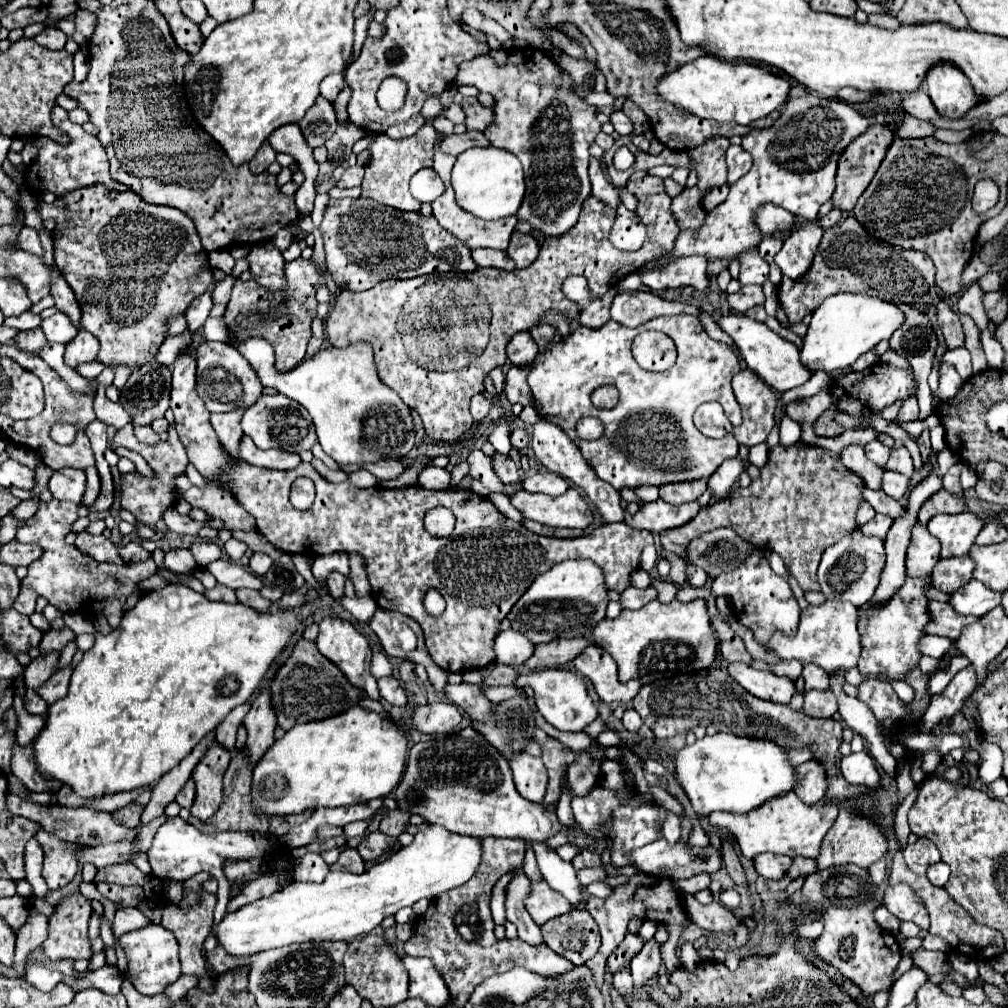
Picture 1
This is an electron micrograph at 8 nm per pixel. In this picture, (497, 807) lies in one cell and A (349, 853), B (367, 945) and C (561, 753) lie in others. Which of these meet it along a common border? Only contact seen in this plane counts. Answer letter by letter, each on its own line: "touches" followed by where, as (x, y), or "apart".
A: apart
B: apart
C: touches (544, 807)

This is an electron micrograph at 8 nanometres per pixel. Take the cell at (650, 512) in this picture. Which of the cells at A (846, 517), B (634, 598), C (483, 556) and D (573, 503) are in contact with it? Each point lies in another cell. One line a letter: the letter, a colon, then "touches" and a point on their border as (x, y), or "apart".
A: touches (682, 525)
B: apart
C: touches (641, 528)
D: apart

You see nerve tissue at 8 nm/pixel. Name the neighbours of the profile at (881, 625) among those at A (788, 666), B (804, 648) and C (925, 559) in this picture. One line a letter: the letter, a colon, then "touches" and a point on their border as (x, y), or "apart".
A: apart
B: touches (858, 638)
C: touches (918, 579)

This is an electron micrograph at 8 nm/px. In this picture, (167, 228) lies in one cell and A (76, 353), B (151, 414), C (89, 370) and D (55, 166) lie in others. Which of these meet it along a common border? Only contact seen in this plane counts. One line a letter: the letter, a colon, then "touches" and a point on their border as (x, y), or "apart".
A: touches (96, 338)
B: touches (144, 363)
C: touches (101, 363)
D: touches (94, 185)

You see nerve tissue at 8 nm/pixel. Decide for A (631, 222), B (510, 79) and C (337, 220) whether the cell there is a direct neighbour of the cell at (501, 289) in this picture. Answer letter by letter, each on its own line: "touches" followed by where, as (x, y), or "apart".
A: touches (621, 248)
B: touches (575, 224)
C: touches (409, 278)

